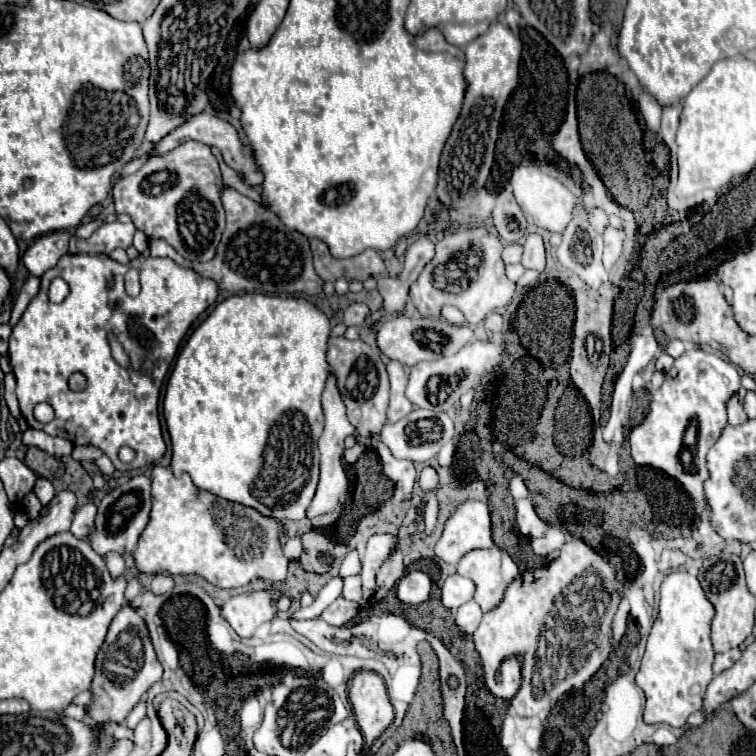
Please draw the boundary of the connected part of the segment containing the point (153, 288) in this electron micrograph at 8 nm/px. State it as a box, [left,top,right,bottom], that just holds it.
[9,253,219,471]

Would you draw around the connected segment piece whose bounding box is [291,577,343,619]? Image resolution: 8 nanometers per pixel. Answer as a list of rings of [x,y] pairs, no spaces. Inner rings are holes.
[[[333,577],[333,581],[329,581],[329,583],[319,591],[319,595],[315,597],[315,601],[313,601],[309,607],[301,607],[295,611],[291,617],[296,619],[313,619],[319,617],[321,611],[323,611],[325,607],[329,607],[329,605],[341,595],[341,589],[343,589],[343,579],[341,579],[341,577]]]

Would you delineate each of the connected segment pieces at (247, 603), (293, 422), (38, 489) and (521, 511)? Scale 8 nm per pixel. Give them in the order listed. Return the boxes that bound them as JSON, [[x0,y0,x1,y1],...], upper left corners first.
[[219,591,277,637],[163,293,329,521],[33,477,56,507],[515,499,547,537]]

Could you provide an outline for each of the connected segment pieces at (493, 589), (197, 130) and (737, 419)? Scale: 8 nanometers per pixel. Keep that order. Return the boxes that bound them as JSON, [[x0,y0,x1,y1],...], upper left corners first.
[[457,549,507,613],[147,113,261,187],[727,395,748,425]]

